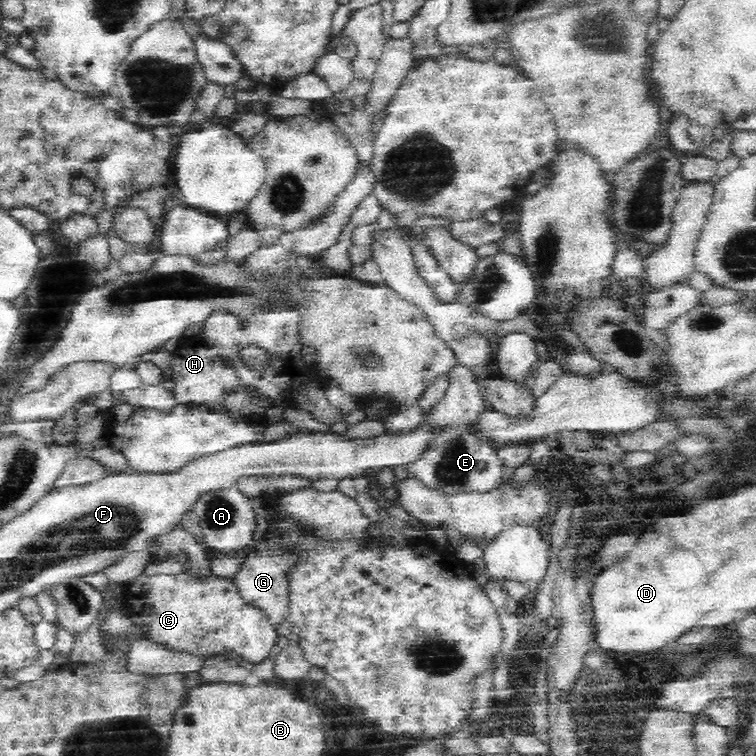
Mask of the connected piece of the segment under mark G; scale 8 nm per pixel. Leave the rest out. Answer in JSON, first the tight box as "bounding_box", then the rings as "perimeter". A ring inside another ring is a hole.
{"bounding_box":[232,537,294,627],"perimeter":[[[265,537],[263,541],[249,554],[247,561],[242,564],[242,568],[232,577],[233,581],[240,589],[240,595],[252,606],[257,606],[263,610],[273,622],[275,627],[282,624],[282,620],[289,618],[288,614],[288,579],[284,572],[290,570],[294,559],[290,555],[282,555],[276,541]]]}

